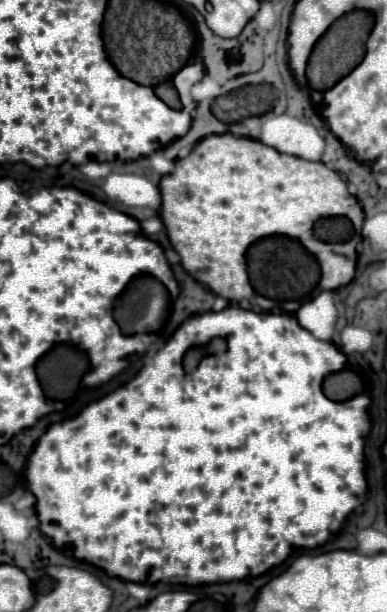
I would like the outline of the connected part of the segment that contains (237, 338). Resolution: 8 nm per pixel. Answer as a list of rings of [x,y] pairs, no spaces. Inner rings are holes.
[[[230,306],[222,312],[206,312],[188,318],[172,334],[172,340],[154,356],[152,366],[142,368],[142,372],[134,380],[116,388],[102,400],[90,402],[76,418],[52,424],[42,434],[26,462],[26,480],[30,484],[30,492],[36,496],[36,516],[40,522],[40,532],[52,540],[54,548],[70,550],[78,560],[102,568],[120,580],[138,584],[170,584],[176,580],[176,584],[184,586],[242,580],[248,578],[250,572],[252,576],[260,576],[272,566],[282,564],[296,548],[318,548],[334,540],[340,534],[348,514],[366,501],[364,438],[370,430],[366,414],[370,394],[363,379],[362,392],[348,400],[328,400],[324,396],[322,384],[328,374],[338,374],[342,370],[352,370],[360,376],[358,369],[348,363],[348,358],[332,342],[316,340],[294,320],[294,316],[254,314]],[[215,337],[224,337],[226,340],[228,348],[224,354],[203,355],[203,360],[198,365],[184,364],[184,356],[190,350],[205,347]]]

